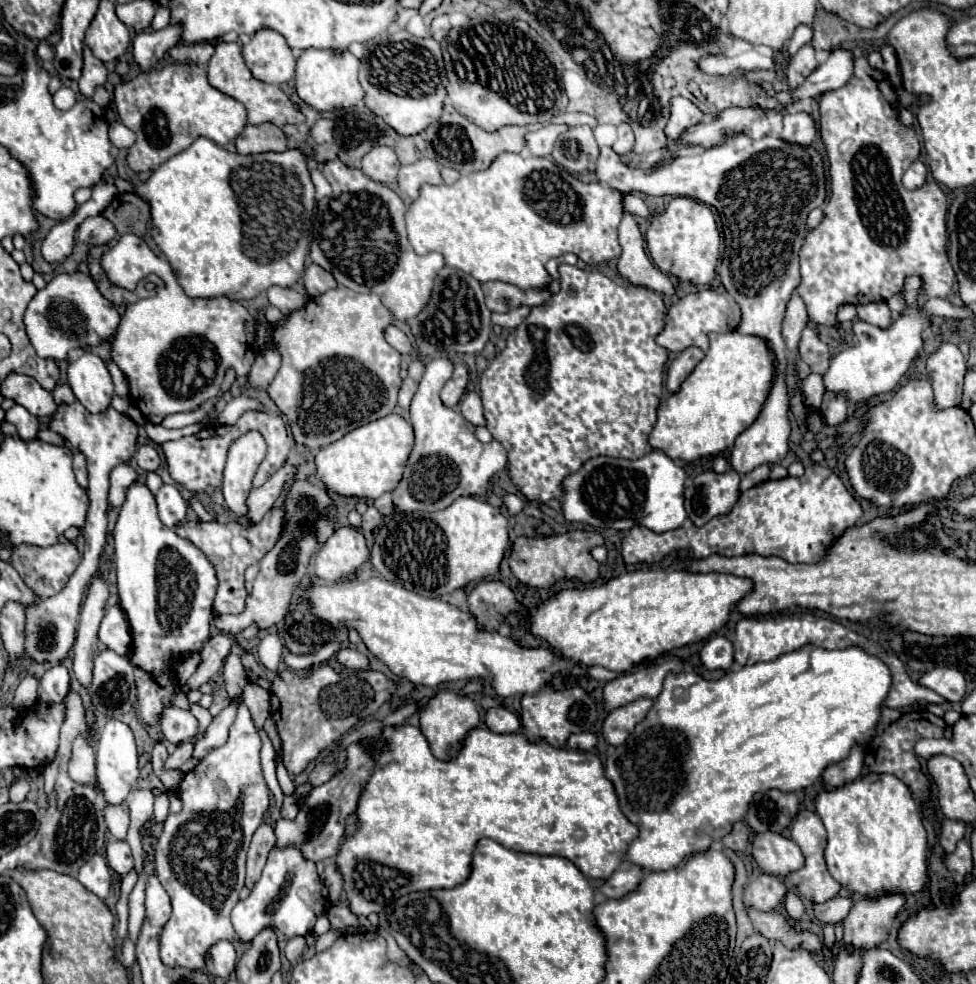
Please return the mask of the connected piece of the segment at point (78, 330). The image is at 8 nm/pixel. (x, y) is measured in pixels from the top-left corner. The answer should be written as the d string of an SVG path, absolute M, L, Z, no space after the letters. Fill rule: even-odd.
M75 271L73 275L57 275L45 289L37 291L27 305L23 321L37 355L61 361L67 357L69 349L107 341L119 325L119 313L113 303L99 293L89 273Z

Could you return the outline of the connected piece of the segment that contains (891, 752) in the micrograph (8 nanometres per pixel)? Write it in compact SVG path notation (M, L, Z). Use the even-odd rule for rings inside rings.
M907 711L907 713L903 713L903 717L899 717L895 723L891 723L879 735L873 737L873 741L867 747L867 757L865 757L867 767L877 773L891 773L891 775L899 777L913 791L913 797L921 797L925 801L929 781L921 771L913 745L923 737L943 737L943 731L945 731L945 721L941 717L937 717L929 711Z

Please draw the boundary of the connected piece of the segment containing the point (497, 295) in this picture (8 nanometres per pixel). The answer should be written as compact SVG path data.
M489 281L489 283L481 283L483 293L485 293L485 303L491 311L507 311L519 305L527 305L527 307L535 307L541 305L551 293L547 289L543 291L533 291L533 289L519 289L515 285L503 283L503 281Z

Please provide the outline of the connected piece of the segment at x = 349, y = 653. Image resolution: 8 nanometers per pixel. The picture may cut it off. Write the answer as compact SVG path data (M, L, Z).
M343 647L337 653L337 661L343 663L345 667L351 667L351 669L367 669L369 667L369 657L355 651L355 649L349 649L349 647Z

